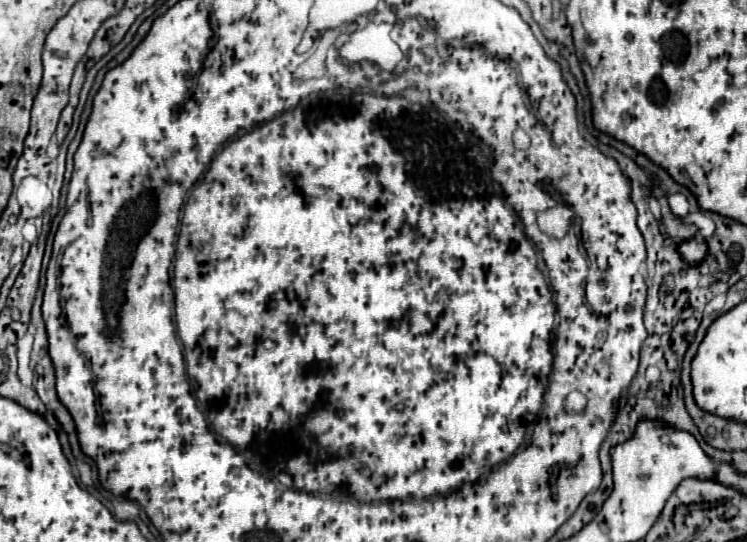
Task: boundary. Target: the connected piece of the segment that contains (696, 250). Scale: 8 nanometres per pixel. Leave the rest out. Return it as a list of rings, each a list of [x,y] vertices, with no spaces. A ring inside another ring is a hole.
[[[691,238],[691,240],[683,240],[677,246],[677,252],[685,264],[695,266],[695,264],[703,264],[703,260],[709,254],[709,246],[707,242],[697,242],[695,238]]]

